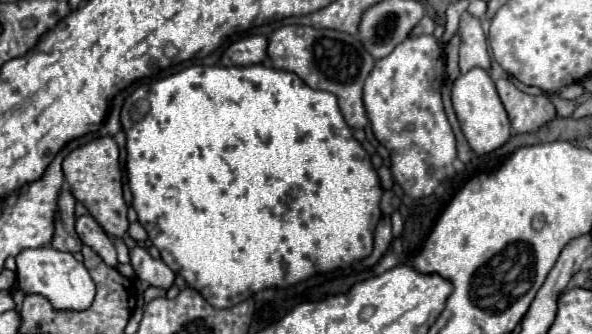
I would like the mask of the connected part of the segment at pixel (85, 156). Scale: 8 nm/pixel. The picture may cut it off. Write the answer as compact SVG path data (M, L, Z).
M104 136L96 138L76 150L72 150L64 162L62 170L70 190L78 202L86 206L86 210L96 218L96 222L104 228L110 238L122 238L129 227L126 218L126 202L122 196L122 182L120 182L120 162L118 162L118 146L114 138Z

